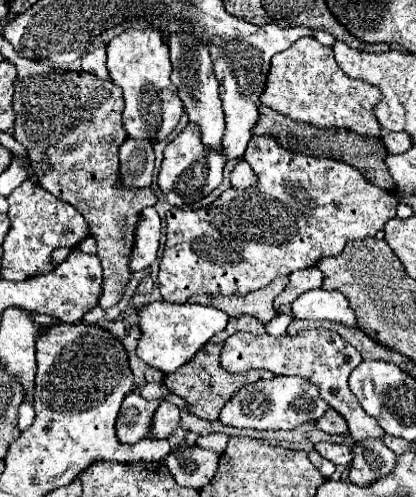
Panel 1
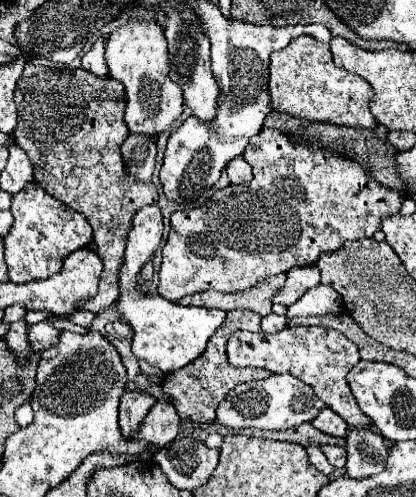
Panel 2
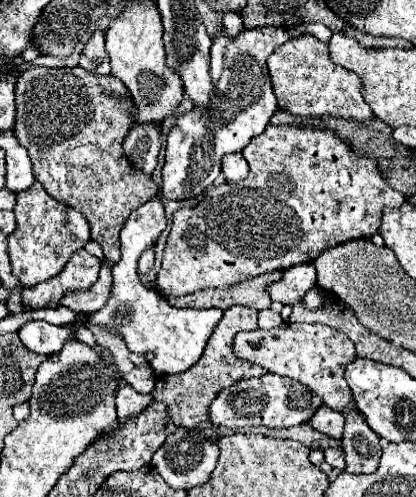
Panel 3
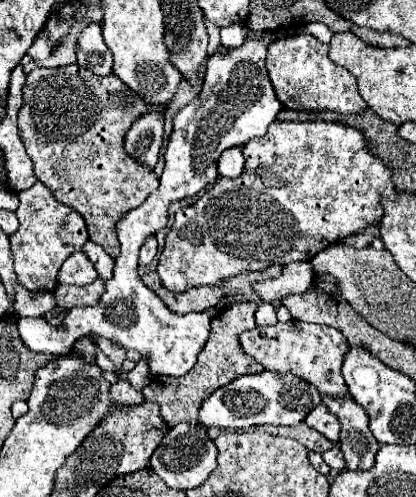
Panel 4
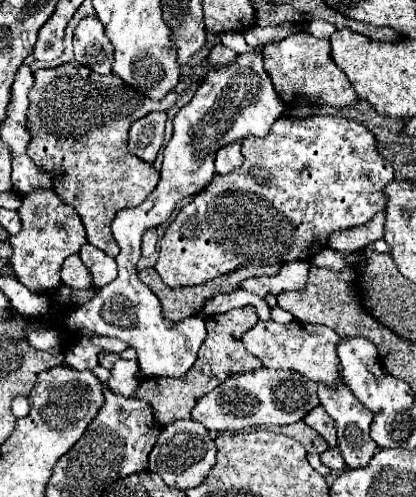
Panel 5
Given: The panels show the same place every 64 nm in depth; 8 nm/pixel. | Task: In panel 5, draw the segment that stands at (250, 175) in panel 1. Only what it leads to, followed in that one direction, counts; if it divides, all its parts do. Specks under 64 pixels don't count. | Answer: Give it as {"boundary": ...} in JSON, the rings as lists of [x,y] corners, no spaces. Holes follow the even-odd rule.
{"boundary":[[[240,142],[236,144],[228,144],[226,148],[220,148],[220,152],[216,152],[216,172],[218,174],[228,174],[234,168],[238,168],[242,164],[242,154],[240,154]]]}

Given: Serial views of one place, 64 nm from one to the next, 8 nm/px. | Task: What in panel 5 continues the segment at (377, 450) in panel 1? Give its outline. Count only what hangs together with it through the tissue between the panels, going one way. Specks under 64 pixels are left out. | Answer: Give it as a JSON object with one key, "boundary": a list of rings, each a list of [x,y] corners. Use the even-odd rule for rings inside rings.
{"boundary":[[[338,378],[336,386],[328,386],[328,384],[318,384],[318,398],[320,404],[324,406],[324,410],[334,418],[336,428],[338,428],[338,448],[346,460],[348,468],[362,468],[368,466],[370,458],[376,452],[376,442],[370,438],[368,428],[370,428],[370,410],[364,408],[360,404],[360,400],[356,400],[354,392],[348,388],[348,384],[344,384],[342,378]]]}

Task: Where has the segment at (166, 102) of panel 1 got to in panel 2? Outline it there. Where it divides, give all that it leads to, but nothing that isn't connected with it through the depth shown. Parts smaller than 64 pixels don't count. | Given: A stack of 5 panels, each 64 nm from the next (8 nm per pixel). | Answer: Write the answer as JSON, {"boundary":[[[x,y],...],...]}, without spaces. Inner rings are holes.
{"boundary":[[[130,18],[128,24],[116,28],[106,40],[106,62],[110,76],[126,86],[126,124],[134,134],[156,136],[168,130],[182,114],[182,92],[170,80],[170,60],[166,50],[164,28],[156,20]]]}

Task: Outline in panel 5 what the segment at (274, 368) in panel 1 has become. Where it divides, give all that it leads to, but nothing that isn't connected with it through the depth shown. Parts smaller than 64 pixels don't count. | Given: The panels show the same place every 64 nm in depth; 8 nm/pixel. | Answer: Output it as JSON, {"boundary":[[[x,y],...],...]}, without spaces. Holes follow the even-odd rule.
{"boundary":[[[272,320],[258,322],[254,328],[250,328],[242,342],[250,354],[254,354],[262,366],[276,368],[276,370],[294,370],[300,372],[316,382],[336,384],[336,378],[340,376],[340,360],[336,356],[336,344],[340,336],[328,328],[318,324],[304,324],[304,322],[290,322],[290,324],[276,324]]]}

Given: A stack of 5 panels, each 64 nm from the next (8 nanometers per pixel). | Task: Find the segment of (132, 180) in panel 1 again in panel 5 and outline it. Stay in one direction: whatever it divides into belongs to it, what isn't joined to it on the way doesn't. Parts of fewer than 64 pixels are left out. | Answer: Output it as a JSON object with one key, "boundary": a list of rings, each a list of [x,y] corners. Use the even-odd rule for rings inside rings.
{"boundary":[[[152,112],[136,120],[130,128],[128,150],[144,162],[154,162],[164,140],[166,112]]]}

